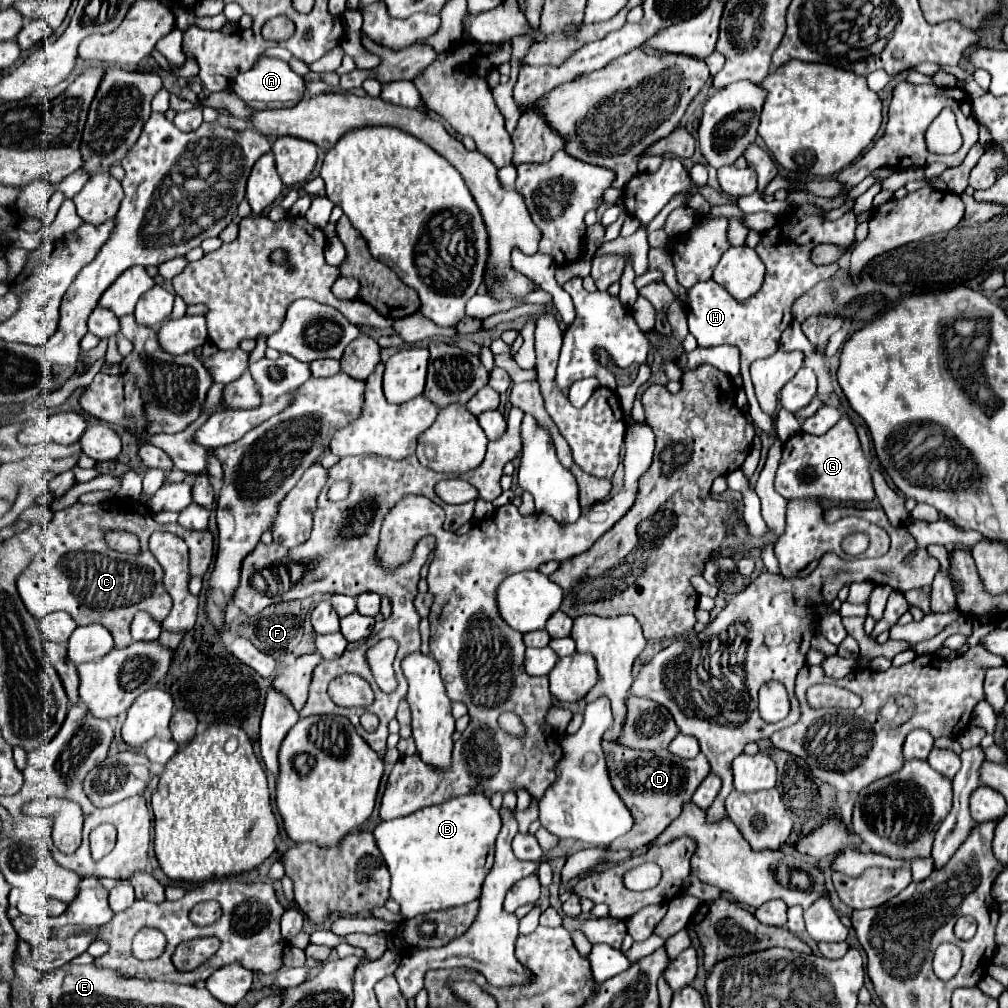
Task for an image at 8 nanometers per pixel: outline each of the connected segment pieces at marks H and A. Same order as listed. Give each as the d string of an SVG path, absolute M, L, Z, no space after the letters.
M796 206L790 218L780 220L778 226L766 230L762 234L762 242L756 246L756 252L760 260L766 266L766 278L758 294L748 298L746 302L736 302L720 284L714 280L700 282L688 290L688 328L690 334L698 340L698 346L710 348L710 346L720 346L720 344L732 344L738 346L740 350L740 364L742 364L742 380L744 380L744 390L750 402L750 418L752 424L764 432L766 436L774 436L774 424L770 422L770 416L762 412L754 386L750 380L750 364L758 358L768 358L772 356L778 346L780 346L780 334L790 326L792 314L790 308L792 304L808 292L812 286L816 286L822 280L828 280L836 274L840 268L838 264L830 266L814 266L810 262L810 252L816 244L822 242L834 242L840 246L848 246L854 240L854 214L844 214L836 222L822 222L820 218L822 210L814 206Z
M260 58L244 74L232 82L232 90L244 102L300 102L306 92L304 78L290 70L290 66L276 58Z

